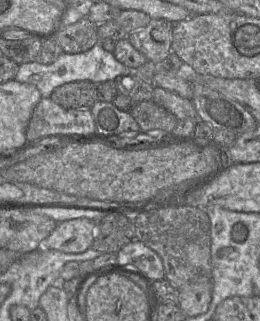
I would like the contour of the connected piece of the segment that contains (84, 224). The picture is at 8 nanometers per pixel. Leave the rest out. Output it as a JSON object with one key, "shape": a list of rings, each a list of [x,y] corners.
{"shape":[[[78,218],[58,223],[44,240],[43,248],[64,253],[83,253],[91,248],[97,223],[88,218]]]}

